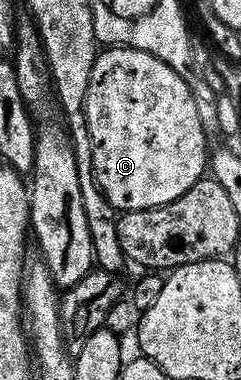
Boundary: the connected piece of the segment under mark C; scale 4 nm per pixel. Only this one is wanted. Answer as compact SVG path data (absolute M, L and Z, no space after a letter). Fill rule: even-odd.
M123 45L101 49L94 60L84 110L93 146L93 171L101 192L115 211L170 204L170 200L178 200L178 196L205 177L210 162L210 142L203 134L193 97L181 76L150 52Z

